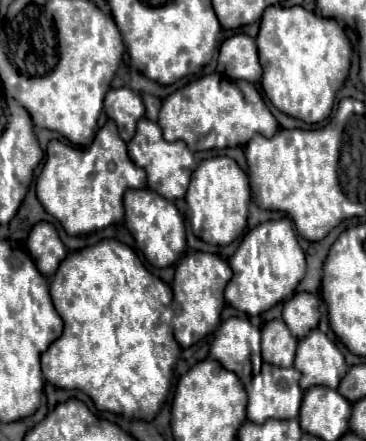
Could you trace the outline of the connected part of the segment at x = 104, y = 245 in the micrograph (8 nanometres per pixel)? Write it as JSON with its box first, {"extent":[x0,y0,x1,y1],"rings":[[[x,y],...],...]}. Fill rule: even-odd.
{"extent":[42,240,180,420],"rings":[[[102,240],[96,246],[68,254],[50,280],[50,296],[64,320],[64,334],[42,354],[46,382],[64,390],[86,392],[98,410],[132,412],[138,420],[154,420],[168,392],[180,346],[172,334],[172,290],[150,274],[136,252],[118,242]]]}

